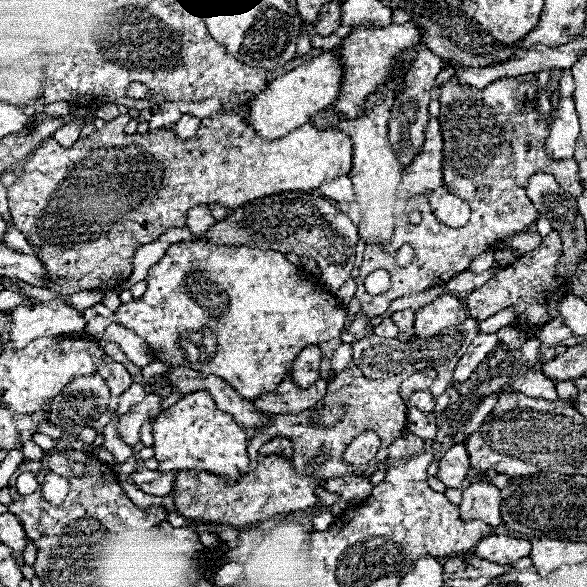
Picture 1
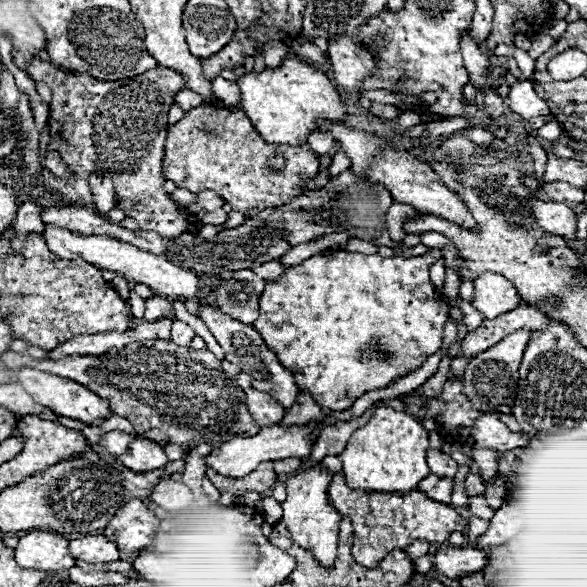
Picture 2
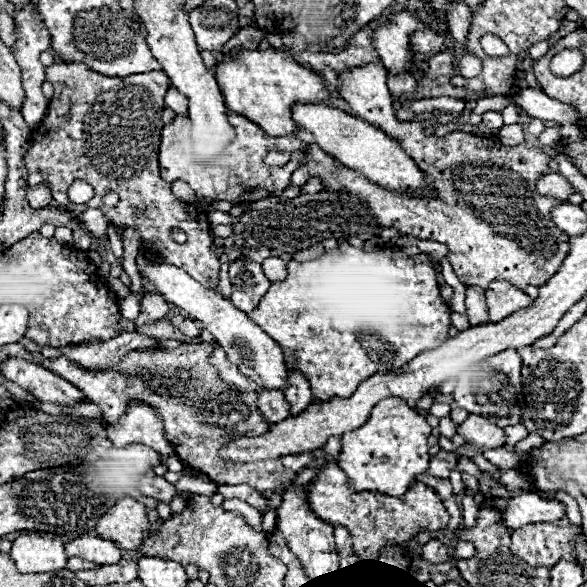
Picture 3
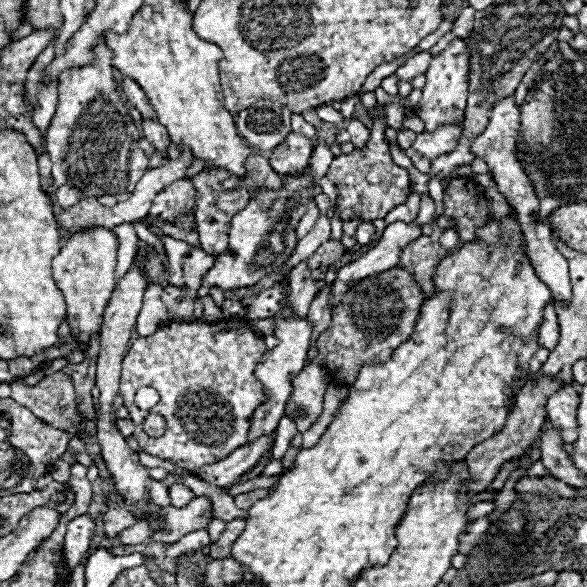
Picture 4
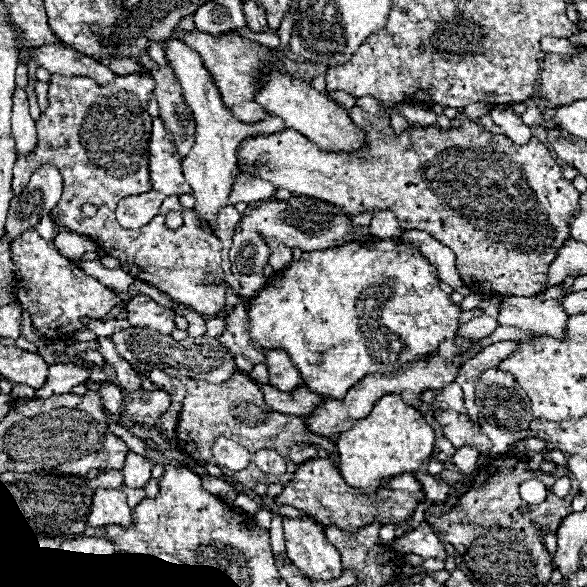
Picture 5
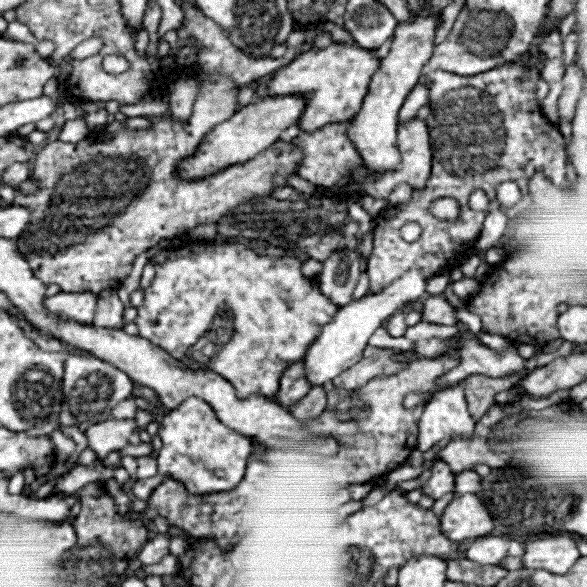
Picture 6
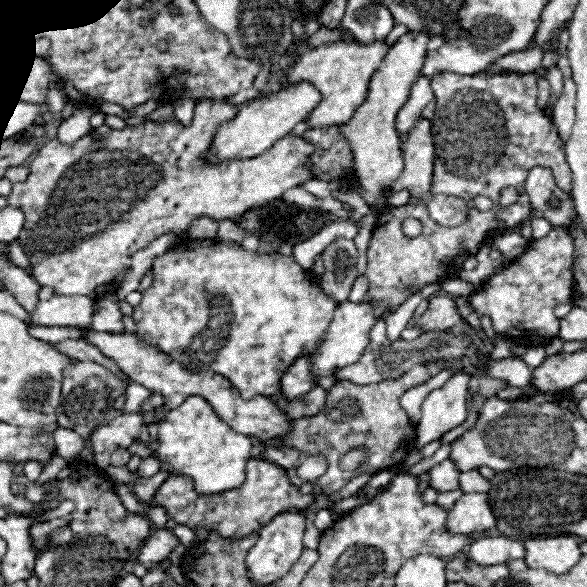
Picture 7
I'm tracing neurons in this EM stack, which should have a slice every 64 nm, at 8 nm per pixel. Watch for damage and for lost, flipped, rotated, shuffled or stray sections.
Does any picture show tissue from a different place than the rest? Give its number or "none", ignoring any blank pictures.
4

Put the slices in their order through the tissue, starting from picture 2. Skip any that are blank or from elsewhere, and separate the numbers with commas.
2, 3, 6, 7, 5, 1

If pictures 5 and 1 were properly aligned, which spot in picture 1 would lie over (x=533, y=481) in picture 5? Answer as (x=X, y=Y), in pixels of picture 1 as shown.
(x=53, y=481)

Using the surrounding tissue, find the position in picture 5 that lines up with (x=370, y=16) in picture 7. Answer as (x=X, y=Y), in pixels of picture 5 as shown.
(x=216, y=16)

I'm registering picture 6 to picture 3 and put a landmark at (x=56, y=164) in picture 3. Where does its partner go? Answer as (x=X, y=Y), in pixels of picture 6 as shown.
(x=530, y=164)

